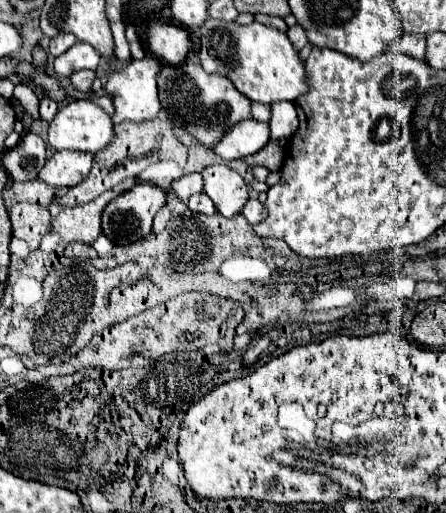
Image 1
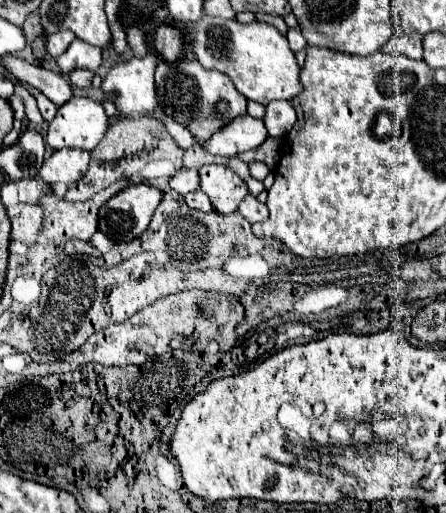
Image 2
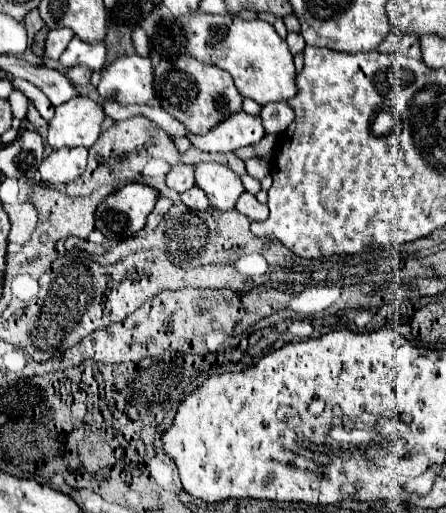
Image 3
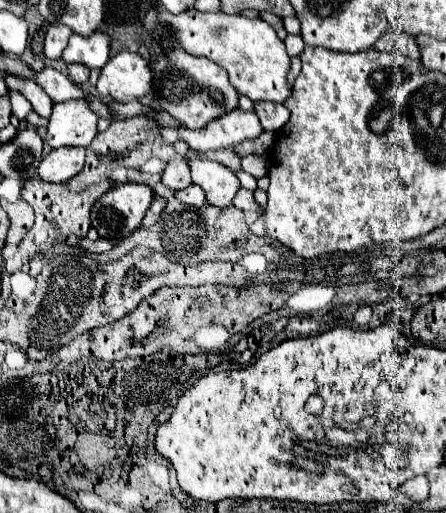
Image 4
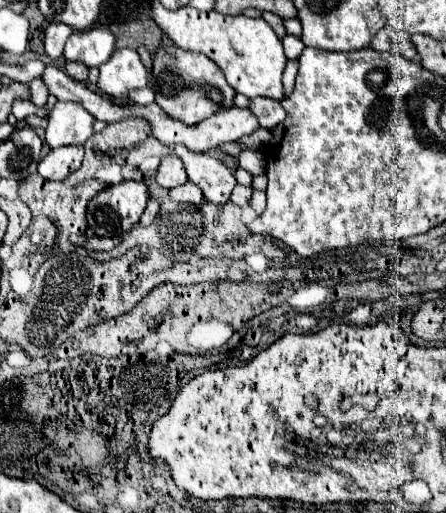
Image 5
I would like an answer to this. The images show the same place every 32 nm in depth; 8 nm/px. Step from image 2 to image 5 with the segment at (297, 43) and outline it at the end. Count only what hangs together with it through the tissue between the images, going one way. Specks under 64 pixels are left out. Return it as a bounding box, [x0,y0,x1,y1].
[282,34,304,60]

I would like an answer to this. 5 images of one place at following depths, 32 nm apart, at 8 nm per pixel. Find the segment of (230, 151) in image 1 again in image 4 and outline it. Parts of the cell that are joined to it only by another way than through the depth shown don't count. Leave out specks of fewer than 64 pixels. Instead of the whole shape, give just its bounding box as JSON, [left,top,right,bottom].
[158,108,264,152]

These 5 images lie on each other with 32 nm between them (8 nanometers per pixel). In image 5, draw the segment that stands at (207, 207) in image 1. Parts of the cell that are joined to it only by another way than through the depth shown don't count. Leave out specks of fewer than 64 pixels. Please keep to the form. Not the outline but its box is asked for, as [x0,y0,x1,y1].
[170,182,204,206]

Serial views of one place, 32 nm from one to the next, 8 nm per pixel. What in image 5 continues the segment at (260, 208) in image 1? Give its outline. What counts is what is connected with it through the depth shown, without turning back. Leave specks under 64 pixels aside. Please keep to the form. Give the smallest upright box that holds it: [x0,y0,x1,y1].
[232,186,252,208]

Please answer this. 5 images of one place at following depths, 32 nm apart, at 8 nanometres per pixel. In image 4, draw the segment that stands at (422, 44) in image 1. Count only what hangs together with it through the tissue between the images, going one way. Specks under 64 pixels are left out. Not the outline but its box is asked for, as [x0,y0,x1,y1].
[374,28,420,60]

